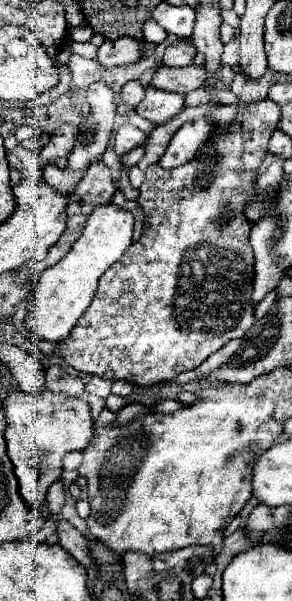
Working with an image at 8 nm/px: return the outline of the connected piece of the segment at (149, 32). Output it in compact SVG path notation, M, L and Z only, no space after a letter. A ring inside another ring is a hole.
M147 22L145 26L143 26L143 38L147 38L150 43L159 44L166 37L167 33L159 24L155 24L155 22Z

